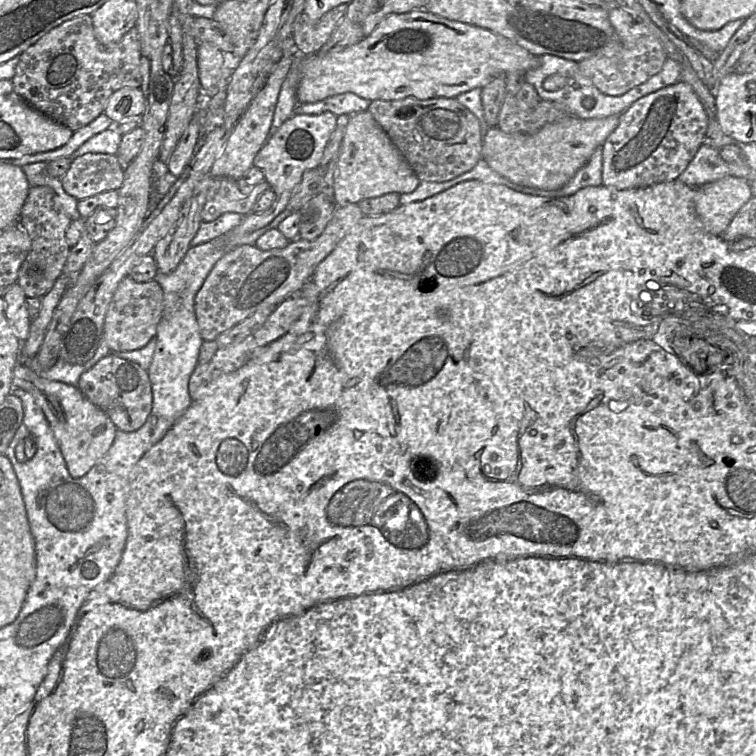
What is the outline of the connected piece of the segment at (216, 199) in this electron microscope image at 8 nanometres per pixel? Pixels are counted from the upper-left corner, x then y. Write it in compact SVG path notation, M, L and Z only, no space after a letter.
M226 177L214 178L207 191L206 203L201 213L202 221L214 221L227 212L246 216L251 213L258 197L268 188L270 185L264 180L255 185L249 193L242 193L236 180Z

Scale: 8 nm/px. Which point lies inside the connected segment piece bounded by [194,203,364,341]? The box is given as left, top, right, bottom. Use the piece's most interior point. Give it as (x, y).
(245, 279)

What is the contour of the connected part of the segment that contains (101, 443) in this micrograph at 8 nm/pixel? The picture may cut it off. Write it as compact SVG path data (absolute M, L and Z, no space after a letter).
M18 363L12 375L12 388L16 387L30 392L43 410L72 477L85 475L111 447L117 428L108 415L89 401L77 386L45 379L27 365Z

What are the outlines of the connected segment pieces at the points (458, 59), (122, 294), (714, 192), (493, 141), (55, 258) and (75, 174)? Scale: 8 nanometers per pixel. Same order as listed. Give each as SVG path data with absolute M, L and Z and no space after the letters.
M415 9L407 13L392 13L387 15L373 30L373 32L364 37L360 42L352 46L346 47L338 52L327 54L312 54L301 59L301 74L296 90L298 104L315 103L330 96L351 92L357 96L373 101L373 100L401 100L407 97L415 97L425 100L435 97L456 98L459 94L469 91L473 88L483 88L492 80L500 75L506 75L513 71L523 71L524 73L538 64L538 57L531 54L526 49L515 44L511 40L494 33L488 29L474 26L471 24L449 20L433 14L425 9Z
M130 276L119 283L108 306L103 338L111 351L131 351L144 347L156 335L163 315L163 290L155 280L136 282Z
M726 176L696 189L696 214L704 230L720 236L752 197L750 186L745 179Z
M569 116L546 124L532 135L505 133L498 127L490 127L483 138L482 159L494 171L515 184L540 190L557 190L588 162L598 147L602 147L617 127L619 116L601 119Z
M49 186L30 187L20 215L21 226L31 240L31 250L22 263L17 283L23 288L27 298L44 297L54 286L69 255L70 246L66 230L72 220L54 203L54 191Z
M87 153L73 159L61 178L64 190L77 200L117 190L124 181L124 169L117 155Z

